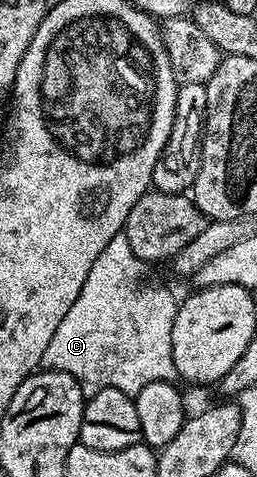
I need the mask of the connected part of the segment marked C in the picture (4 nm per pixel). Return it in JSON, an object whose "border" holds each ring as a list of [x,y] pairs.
{"border":[[[125,235],[113,236],[105,244],[105,252],[93,260],[73,308],[57,324],[57,332],[45,348],[43,366],[69,372],[87,396],[101,392],[101,388],[117,388],[133,396],[145,384],[172,381],[176,377],[171,355],[173,320],[179,302],[159,286],[143,286],[143,270],[144,262],[133,256]]]}

